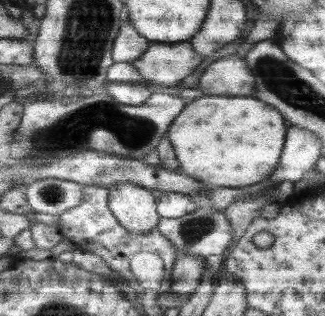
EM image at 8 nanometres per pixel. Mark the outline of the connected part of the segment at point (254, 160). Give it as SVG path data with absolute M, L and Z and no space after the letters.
M205 96L185 108L168 135L182 170L193 178L215 187L251 186L279 168L290 128L283 114L251 96Z

